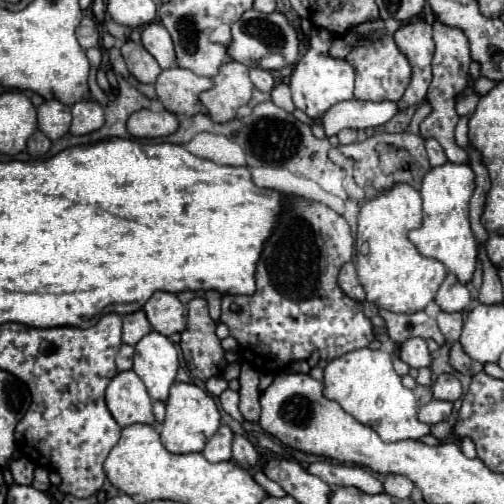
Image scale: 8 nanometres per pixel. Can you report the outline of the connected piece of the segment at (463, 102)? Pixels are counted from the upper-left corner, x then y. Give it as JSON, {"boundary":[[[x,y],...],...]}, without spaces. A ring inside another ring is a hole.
{"boundary":[[[475,90],[465,92],[465,96],[463,96],[463,98],[457,102],[457,114],[459,114],[459,116],[471,114],[471,110],[475,110],[475,106],[477,106],[479,98],[481,98],[481,96],[479,96]]]}

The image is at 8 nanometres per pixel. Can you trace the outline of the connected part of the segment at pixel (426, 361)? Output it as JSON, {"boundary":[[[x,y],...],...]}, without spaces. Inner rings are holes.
{"boundary":[[[409,338],[401,344],[401,360],[411,368],[425,368],[431,364],[431,352],[423,338]]]}

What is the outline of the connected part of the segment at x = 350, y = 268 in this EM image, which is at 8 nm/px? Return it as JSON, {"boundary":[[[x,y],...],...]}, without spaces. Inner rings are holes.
{"boundary":[[[347,262],[341,272],[339,272],[339,288],[353,300],[359,300],[363,302],[365,300],[365,290],[363,286],[359,284],[359,278],[357,278],[357,272],[355,272],[355,264],[353,262]]]}

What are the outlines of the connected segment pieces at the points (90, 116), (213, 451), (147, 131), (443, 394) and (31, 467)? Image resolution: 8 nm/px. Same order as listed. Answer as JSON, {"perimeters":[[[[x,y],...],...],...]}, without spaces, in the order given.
{"perimeters":[[[[79,100],[71,106],[73,122],[71,122],[71,134],[81,136],[95,132],[103,126],[105,116],[103,116],[103,106],[97,100]]],[[[219,426],[219,430],[215,432],[215,436],[207,442],[203,456],[209,462],[223,462],[223,460],[231,460],[231,438],[233,432],[229,426]]],[[[139,110],[131,114],[127,122],[127,130],[135,138],[161,138],[169,136],[179,128],[179,120],[169,110],[151,112],[151,110]]],[[[441,374],[433,384],[433,398],[435,400],[449,400],[455,402],[461,398],[461,382],[453,374]]],[[[21,456],[21,458],[13,458],[13,460],[9,462],[9,470],[11,470],[13,480],[15,480],[17,484],[31,484],[33,472],[35,472],[35,464],[33,464],[29,458]]]]}

